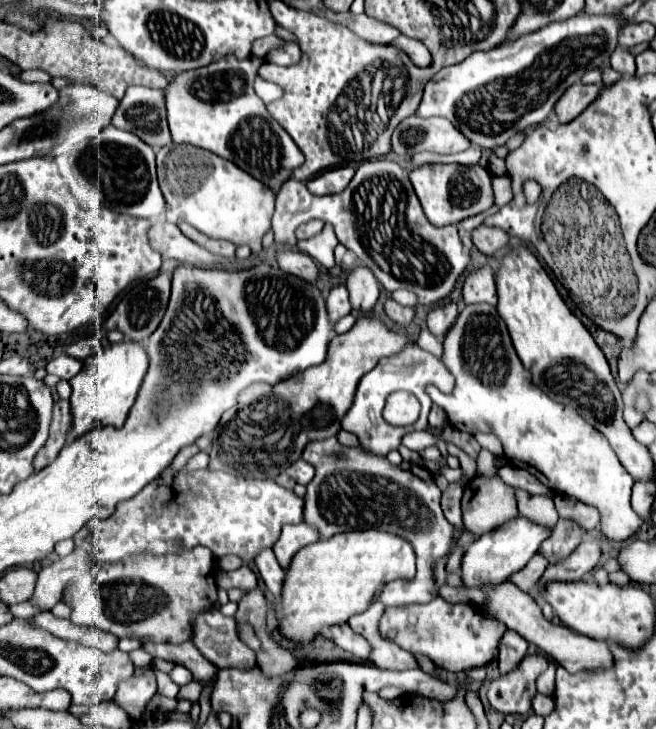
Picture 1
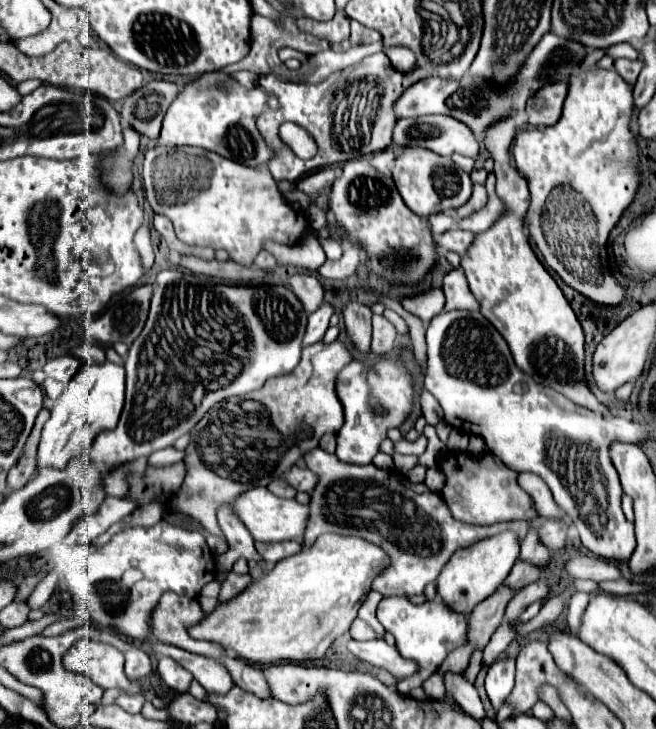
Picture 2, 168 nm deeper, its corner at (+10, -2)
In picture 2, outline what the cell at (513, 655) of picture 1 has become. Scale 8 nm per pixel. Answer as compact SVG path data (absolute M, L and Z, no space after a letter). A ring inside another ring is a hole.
M513 657L497 659L489 667L487 679L485 679L485 689L487 689L487 695L495 709L499 709L503 705L505 697L511 693L513 679L515 679L515 659Z

